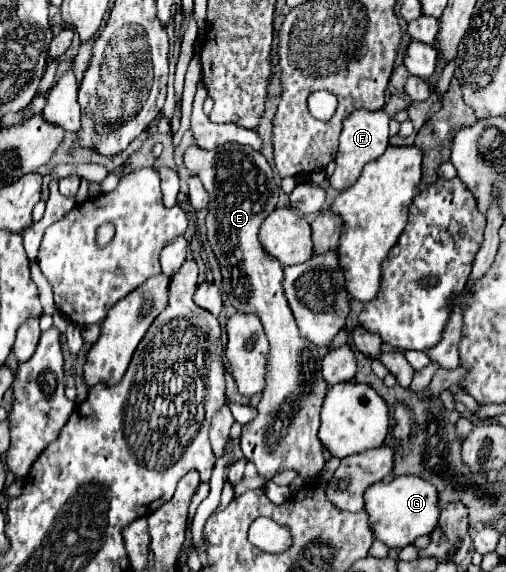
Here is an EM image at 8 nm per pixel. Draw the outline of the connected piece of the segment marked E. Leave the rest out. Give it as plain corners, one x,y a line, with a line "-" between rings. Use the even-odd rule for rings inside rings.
196,146
186,148
184,152
184,166
192,176
198,176
204,184
206,192
212,198
212,210
208,210
206,228
208,228
208,242
212,244
212,250
220,262
222,268
222,292
226,300
238,310
238,312
256,312
260,320
264,322
264,330
270,340
270,372
268,382
262,392
262,400
258,404
258,416
244,424
240,446
246,456
246,460
256,464
256,470
264,482
270,482
274,474
284,470
298,470
306,468
306,480
318,478
320,470
324,468
322,458
322,444
318,440
318,428
320,428
320,408
328,390
328,384
324,382
324,376
320,372
320,354
316,346
310,342
304,342
304,338
298,332
294,314
290,310
290,304
284,294
284,270
276,258
270,258
264,250
264,246
258,240
258,230
262,220
276,208
280,188
274,180
274,170
270,162
262,156
262,152
252,150
250,146
228,146
228,150
216,148
216,150
202,150

